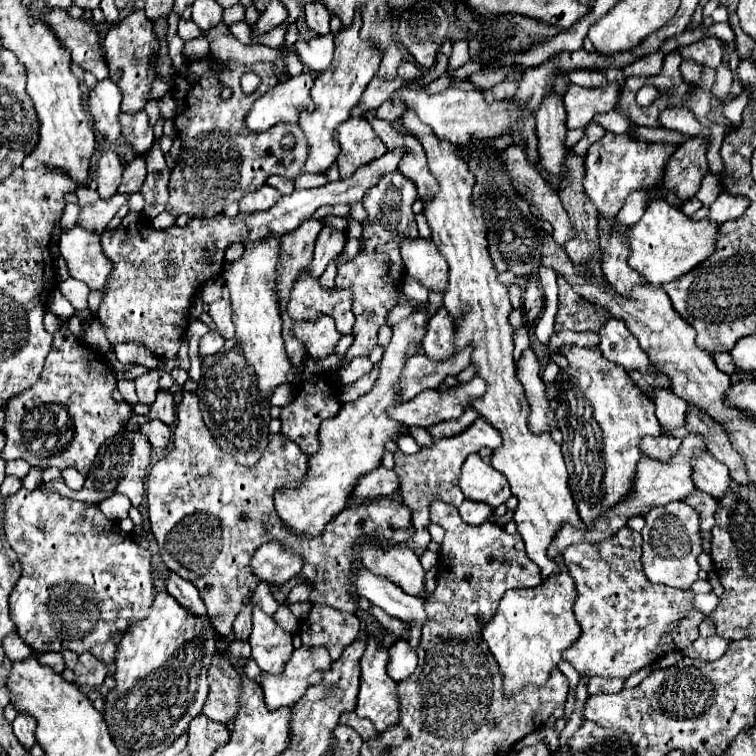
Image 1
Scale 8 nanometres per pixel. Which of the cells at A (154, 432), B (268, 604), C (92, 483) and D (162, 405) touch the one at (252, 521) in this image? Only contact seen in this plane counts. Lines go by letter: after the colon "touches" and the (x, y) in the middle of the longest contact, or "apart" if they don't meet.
A: touches (169, 440)
B: touches (252, 593)
C: touches (145, 482)
D: touches (175, 416)

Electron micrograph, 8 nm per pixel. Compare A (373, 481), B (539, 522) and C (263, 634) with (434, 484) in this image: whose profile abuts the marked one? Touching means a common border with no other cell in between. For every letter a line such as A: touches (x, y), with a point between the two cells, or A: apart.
A: touches (398, 478)
B: touches (494, 428)
C: apart

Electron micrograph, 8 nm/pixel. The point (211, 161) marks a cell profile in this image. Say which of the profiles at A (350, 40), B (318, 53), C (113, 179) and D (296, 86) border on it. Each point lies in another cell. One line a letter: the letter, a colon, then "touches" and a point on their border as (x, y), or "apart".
A: touches (307, 145)
B: apart
C: apart
D: touches (273, 124)

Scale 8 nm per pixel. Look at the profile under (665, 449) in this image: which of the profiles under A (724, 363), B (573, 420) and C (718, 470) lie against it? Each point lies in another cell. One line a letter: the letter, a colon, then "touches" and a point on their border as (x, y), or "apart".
A: apart
B: touches (642, 439)
C: apart

